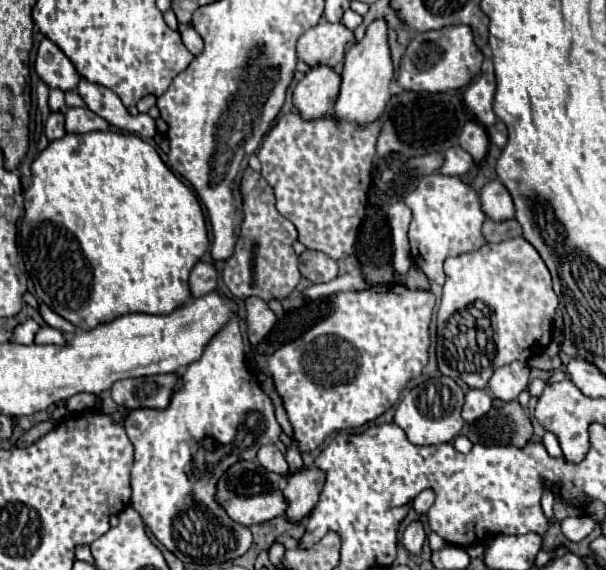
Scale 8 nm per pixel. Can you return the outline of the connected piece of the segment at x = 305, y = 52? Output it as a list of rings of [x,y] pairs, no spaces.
[[[322,20],[318,26],[306,30],[298,38],[298,58],[308,66],[326,64],[334,68],[344,58],[344,46],[352,38],[352,30],[344,28],[344,24]]]

